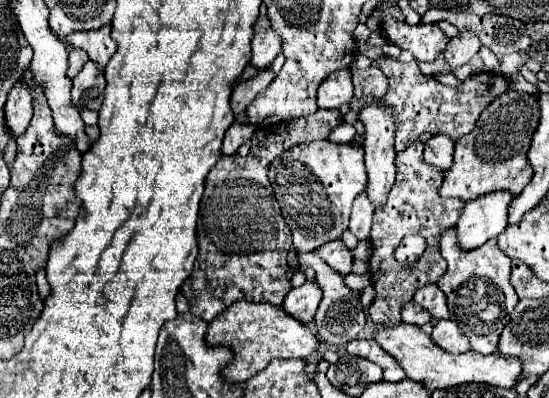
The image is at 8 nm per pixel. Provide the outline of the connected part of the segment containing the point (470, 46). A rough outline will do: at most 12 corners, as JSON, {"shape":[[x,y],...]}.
{"shape":[[472,31],[450,39],[444,61],[450,69],[468,63],[481,47]]}

